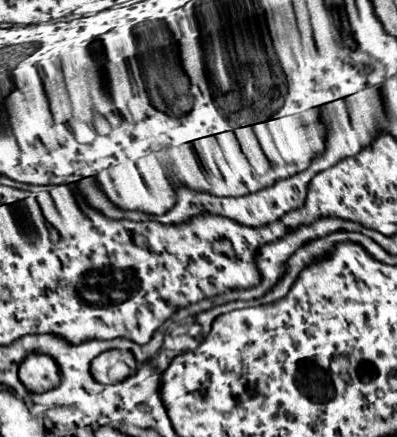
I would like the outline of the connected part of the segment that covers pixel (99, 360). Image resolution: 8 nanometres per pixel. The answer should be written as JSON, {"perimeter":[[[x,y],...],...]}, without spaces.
{"perimeter":[[[107,350],[107,352],[99,354],[99,356],[91,362],[91,376],[93,376],[99,384],[109,384],[107,370],[109,370],[113,364],[117,364],[117,362],[125,362],[125,364],[131,368],[131,372],[135,372],[135,368],[137,368],[135,358],[131,356],[131,352],[127,352],[127,350],[123,350],[123,352],[119,352],[119,350]]]}

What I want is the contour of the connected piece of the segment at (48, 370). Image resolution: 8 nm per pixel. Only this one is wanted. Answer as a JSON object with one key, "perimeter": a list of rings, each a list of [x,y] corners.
{"perimeter":[[[29,354],[19,366],[19,380],[29,392],[47,392],[59,384],[59,366],[43,354]]]}

